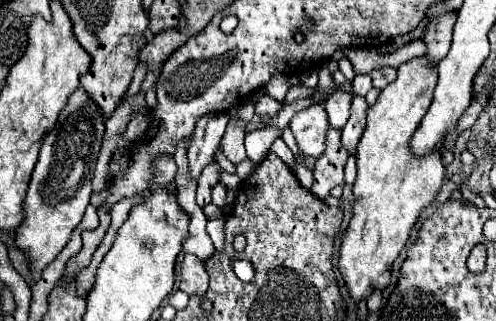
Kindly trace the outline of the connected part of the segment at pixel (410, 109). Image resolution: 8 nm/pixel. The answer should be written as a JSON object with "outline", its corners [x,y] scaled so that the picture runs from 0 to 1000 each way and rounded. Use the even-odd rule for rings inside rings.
{"outline":[[[837,178],[800,215],[800,246],[784,259],[760,321],[740,346],[740,396],[720,452],[720,558],[712,576],[712,682],[692,732],[683,838],[716,944],[740,931],[752,900],[776,900],[788,875],[788,826],[817,769],[825,720],[849,651],[885,601],[897,514],[885,470],[841,489],[825,439],[857,364],[881,265],[881,209],[865,178]]]}

